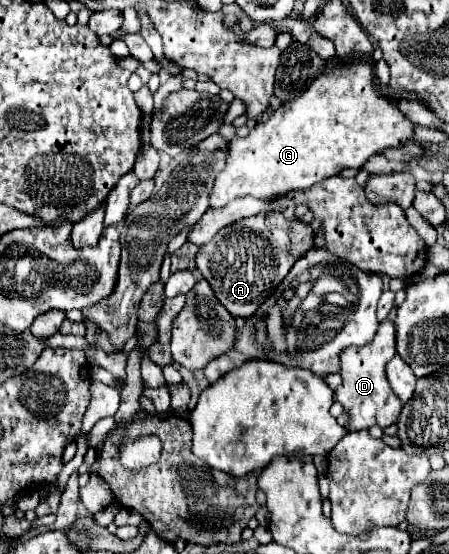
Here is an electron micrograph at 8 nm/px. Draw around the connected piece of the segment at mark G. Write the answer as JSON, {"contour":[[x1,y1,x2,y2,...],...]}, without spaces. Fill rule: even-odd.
{"contour":[[369,57,341,61,341,65,337,65,331,73,319,75,303,95,283,103,265,123,257,123,247,137,235,137,229,141,227,163,215,177,209,193,209,205,223,207,227,201,245,195,273,203,293,191,305,191,327,177,339,175,347,167,361,169,371,155,381,153,387,147,397,147,411,141,413,127,413,121,407,119,397,105,391,105,383,93,379,93]]}

